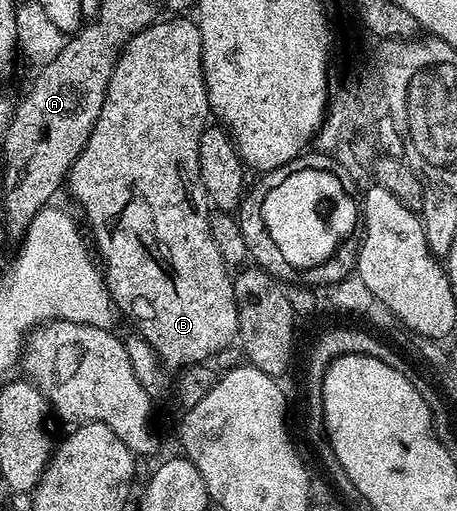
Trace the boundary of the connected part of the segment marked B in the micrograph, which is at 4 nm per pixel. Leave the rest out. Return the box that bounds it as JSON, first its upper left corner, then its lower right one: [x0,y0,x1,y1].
[66,16,239,368]

